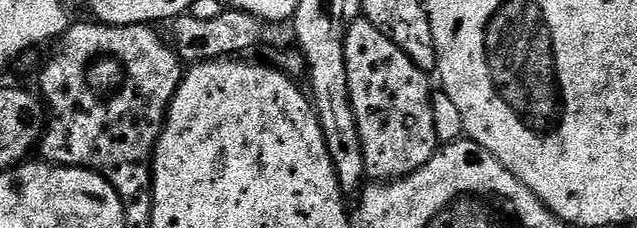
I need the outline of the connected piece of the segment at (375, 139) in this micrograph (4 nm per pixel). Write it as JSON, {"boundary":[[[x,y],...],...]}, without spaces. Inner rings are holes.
{"boundary":[[[355,17],[346,27],[344,60],[348,64],[348,92],[352,96],[352,108],[356,112],[356,124],[360,128],[360,140],[364,144],[366,173],[374,180],[406,178],[416,172],[440,149],[433,123],[432,87],[427,71],[416,68],[376,24],[364,17]]]}

